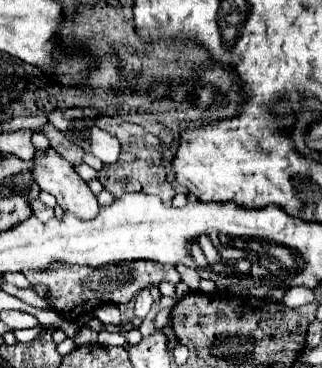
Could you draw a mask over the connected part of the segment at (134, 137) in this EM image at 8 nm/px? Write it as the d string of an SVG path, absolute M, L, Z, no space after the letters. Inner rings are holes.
M124 124L120 126L118 132L118 140L122 144L122 152L120 152L120 160L116 164L104 166L98 180L102 182L102 186L112 192L116 198L120 198L126 192L144 192L144 194L156 194L162 198L164 206L172 204L174 198L174 188L166 182L166 170L162 166L162 148L160 148L160 140L150 134L148 130L144 130L138 124Z

